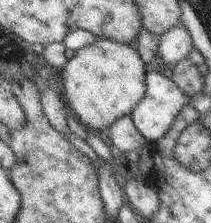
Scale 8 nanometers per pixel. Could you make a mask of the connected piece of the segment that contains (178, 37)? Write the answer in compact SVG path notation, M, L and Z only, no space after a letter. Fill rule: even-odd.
M179 23L160 36L157 55L160 56L164 64L174 67L181 60L189 58L189 53L192 50L191 36L186 32L185 26Z

